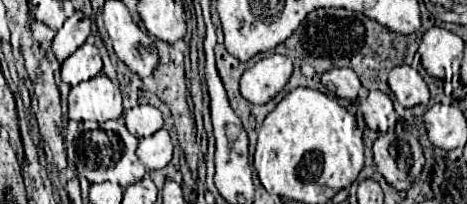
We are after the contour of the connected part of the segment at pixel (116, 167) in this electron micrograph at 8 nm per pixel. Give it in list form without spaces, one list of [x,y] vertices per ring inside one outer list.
[[[70,121],[66,127],[66,149],[68,149],[68,161],[76,165],[76,171],[80,177],[88,179],[90,183],[104,183],[112,181],[120,187],[128,187],[136,181],[140,181],[146,173],[146,167],[136,157],[138,139],[128,133],[126,125],[122,121]]]

